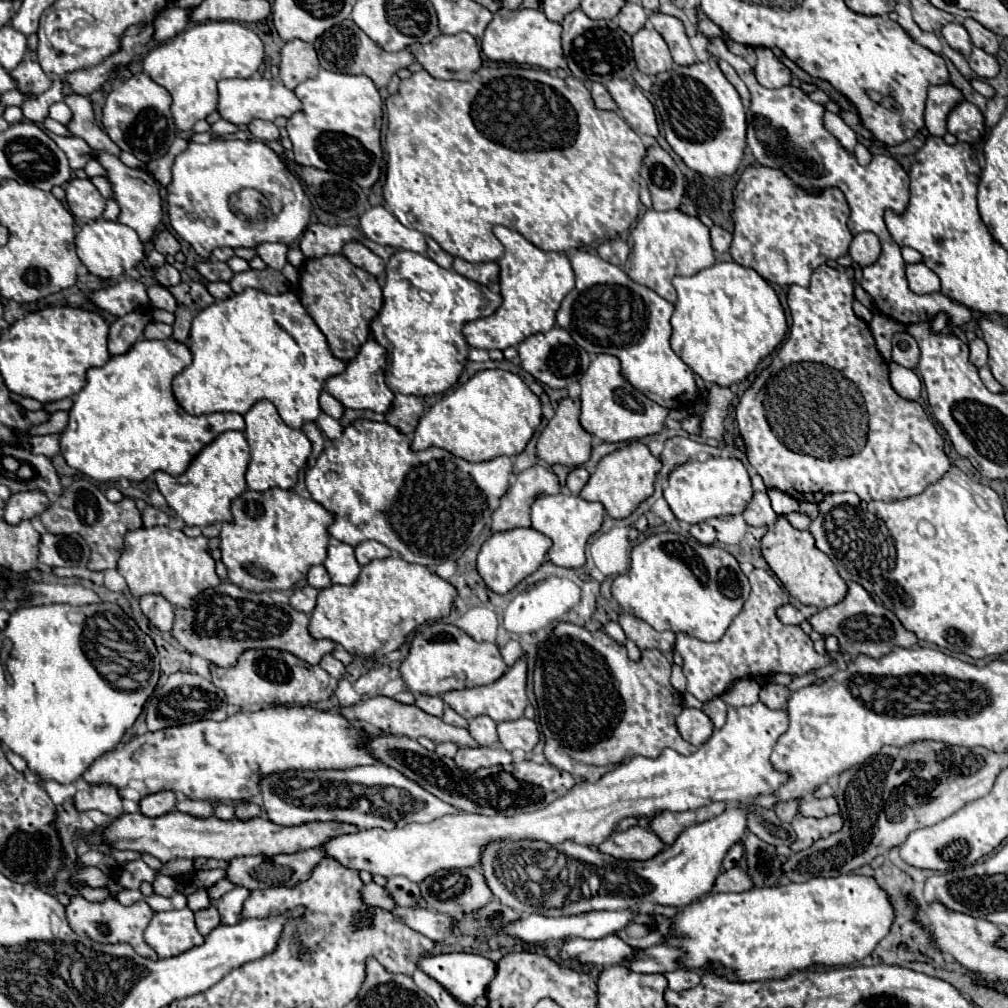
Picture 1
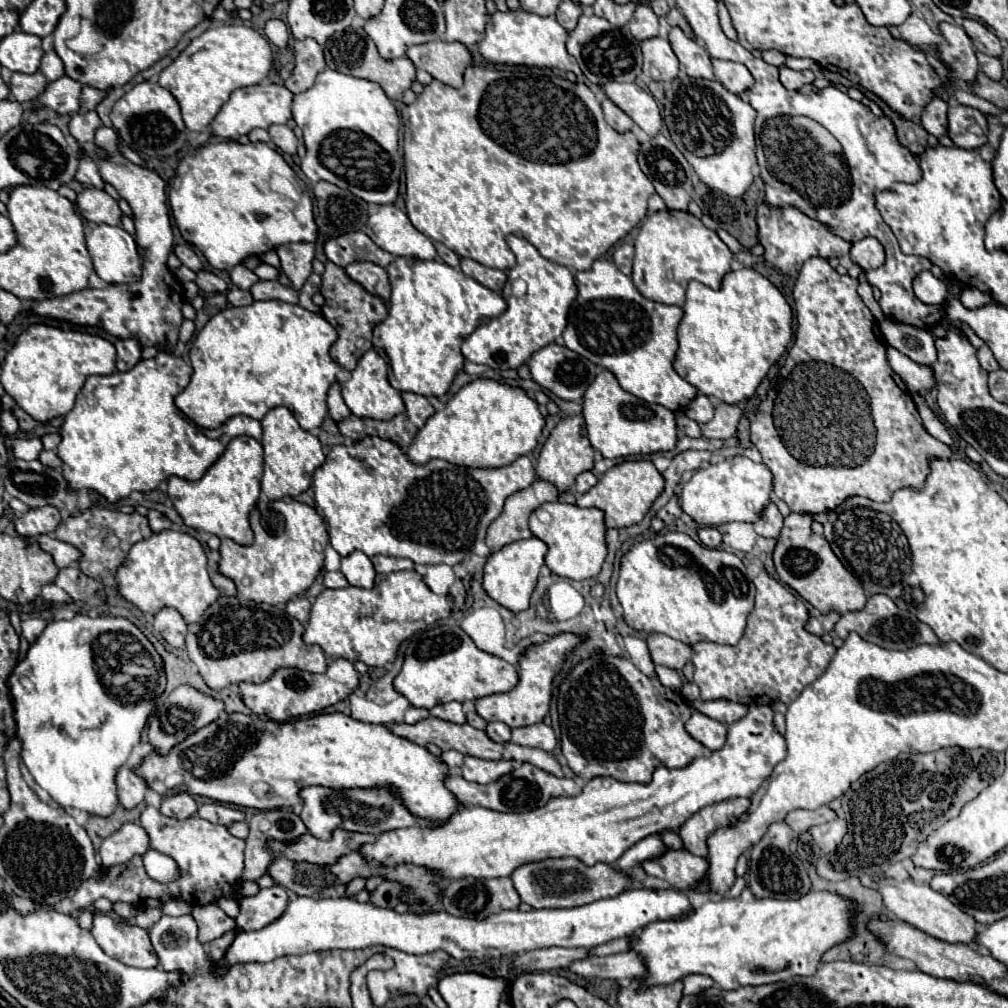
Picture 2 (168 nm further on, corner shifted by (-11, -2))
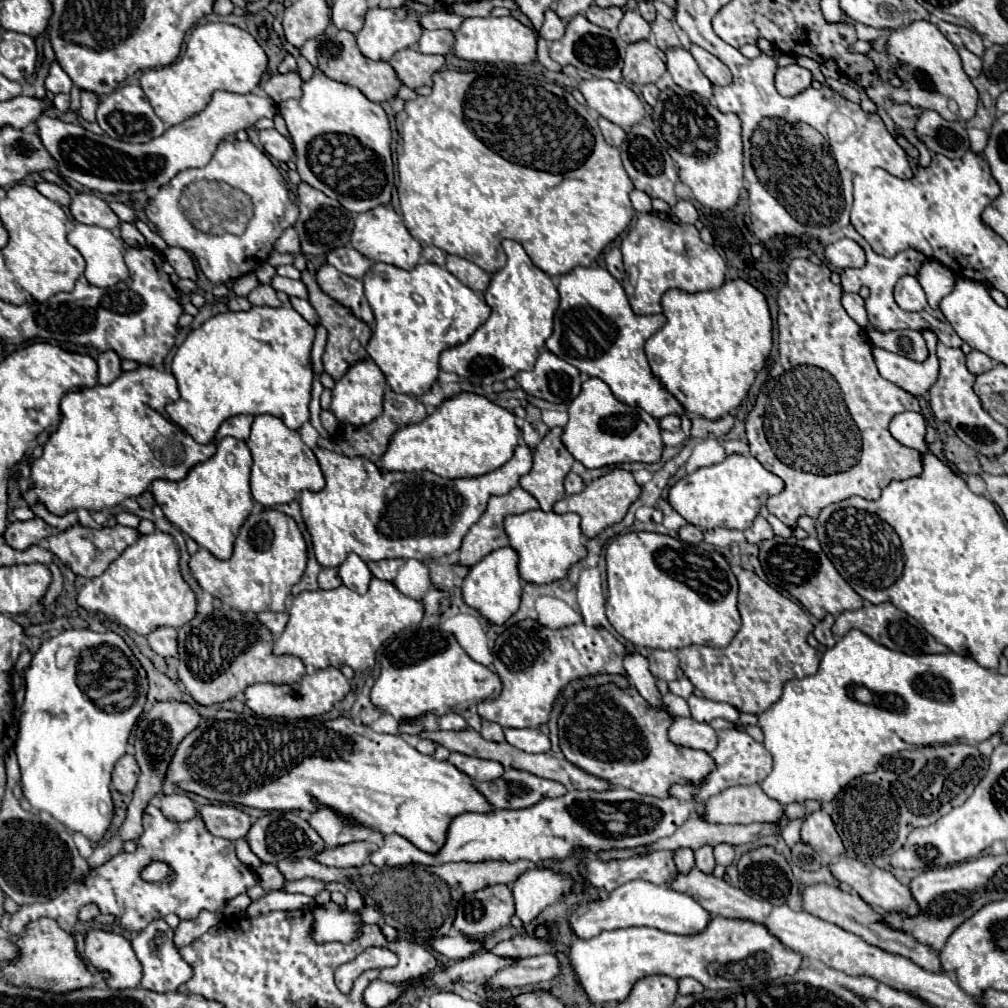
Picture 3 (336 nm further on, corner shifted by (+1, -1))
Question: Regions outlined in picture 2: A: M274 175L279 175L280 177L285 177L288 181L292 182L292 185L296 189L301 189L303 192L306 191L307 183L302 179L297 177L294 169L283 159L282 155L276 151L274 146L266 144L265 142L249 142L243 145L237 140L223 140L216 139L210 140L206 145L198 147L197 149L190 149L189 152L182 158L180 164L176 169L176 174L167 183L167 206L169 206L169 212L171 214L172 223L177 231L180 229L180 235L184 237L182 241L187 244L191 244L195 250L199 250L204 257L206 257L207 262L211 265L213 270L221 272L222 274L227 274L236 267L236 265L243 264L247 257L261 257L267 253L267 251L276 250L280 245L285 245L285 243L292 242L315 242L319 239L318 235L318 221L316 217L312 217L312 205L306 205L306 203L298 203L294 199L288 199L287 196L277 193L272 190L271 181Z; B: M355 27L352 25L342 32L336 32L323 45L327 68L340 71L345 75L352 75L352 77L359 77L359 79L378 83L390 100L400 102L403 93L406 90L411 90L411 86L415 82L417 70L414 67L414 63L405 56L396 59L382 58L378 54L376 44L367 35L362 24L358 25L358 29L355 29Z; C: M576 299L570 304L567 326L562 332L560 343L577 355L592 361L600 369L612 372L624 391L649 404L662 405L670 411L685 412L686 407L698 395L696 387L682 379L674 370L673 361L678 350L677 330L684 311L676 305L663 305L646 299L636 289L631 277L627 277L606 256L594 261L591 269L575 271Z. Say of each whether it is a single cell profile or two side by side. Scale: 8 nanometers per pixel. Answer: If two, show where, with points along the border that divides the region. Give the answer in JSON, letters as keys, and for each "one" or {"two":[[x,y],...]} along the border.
{"A":"one","B":"one","C":"one"}

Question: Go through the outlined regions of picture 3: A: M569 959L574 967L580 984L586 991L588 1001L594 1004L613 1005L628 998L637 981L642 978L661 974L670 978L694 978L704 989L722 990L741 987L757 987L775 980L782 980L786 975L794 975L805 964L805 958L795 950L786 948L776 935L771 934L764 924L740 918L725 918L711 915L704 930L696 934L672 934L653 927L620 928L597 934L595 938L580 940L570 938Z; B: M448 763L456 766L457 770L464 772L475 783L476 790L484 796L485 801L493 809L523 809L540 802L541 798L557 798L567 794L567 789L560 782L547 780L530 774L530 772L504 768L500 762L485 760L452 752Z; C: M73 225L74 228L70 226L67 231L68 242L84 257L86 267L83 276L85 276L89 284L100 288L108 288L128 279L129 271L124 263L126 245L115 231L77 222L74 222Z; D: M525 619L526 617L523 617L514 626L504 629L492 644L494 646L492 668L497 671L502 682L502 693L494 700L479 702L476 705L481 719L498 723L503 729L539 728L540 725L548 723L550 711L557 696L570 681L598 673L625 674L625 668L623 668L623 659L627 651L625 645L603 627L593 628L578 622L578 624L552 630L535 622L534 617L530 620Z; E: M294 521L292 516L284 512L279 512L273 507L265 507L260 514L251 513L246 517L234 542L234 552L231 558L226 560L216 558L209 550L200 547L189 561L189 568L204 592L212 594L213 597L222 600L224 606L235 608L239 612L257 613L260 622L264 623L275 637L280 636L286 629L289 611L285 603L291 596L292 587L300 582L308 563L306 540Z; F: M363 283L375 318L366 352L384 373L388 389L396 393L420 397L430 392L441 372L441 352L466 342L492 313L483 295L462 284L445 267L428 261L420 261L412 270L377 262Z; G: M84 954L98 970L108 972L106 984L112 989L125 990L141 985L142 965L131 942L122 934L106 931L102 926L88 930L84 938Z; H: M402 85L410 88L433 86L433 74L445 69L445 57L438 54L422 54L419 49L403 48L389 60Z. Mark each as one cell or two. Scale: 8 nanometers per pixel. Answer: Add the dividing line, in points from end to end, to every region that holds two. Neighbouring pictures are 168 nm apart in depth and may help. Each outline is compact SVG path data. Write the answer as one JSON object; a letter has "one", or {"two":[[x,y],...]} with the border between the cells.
{"A":"one","B":{"two":[[504,768],[498,777],[489,781],[475,783]]},"C":"one","D":"one","E":{"two":[[287,610],[267,609],[257,613]]},"F":"one","G":"one","H":"one"}

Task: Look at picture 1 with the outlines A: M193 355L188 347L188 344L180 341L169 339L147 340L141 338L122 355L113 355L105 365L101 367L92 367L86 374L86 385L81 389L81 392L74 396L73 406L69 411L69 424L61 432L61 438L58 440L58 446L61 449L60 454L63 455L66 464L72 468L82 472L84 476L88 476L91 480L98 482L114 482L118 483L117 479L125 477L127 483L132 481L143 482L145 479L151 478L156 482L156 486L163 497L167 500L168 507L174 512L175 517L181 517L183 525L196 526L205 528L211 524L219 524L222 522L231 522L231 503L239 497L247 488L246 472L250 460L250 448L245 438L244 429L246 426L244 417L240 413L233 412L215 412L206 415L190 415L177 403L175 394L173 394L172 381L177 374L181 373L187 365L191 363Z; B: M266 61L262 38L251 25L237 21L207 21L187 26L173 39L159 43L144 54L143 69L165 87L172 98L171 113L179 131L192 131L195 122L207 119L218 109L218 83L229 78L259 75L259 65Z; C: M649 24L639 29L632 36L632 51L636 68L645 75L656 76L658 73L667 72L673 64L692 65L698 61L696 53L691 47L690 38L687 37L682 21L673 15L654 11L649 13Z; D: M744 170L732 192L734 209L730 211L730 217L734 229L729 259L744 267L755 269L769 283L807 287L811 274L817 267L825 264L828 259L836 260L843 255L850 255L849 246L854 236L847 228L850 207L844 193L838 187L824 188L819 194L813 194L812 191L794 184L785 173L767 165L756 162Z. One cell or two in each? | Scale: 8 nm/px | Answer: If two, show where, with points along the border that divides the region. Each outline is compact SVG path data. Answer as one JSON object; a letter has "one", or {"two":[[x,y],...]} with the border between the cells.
{"A":{"two":[[243,432],[225,430],[211,440],[180,474],[174,475],[158,470],[152,477]]},"B":"one","C":{"two":[[649,22],[665,41],[674,63]]},"D":"one"}

